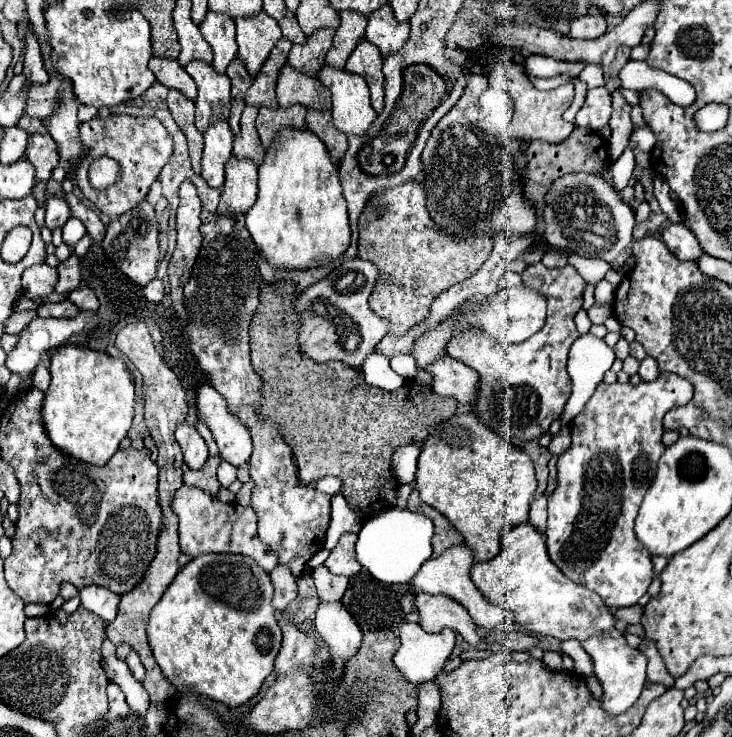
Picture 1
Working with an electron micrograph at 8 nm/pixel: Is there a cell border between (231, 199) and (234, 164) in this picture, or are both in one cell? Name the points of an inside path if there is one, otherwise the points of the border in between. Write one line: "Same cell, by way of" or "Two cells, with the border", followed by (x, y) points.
Same cell, by way of (238, 182)

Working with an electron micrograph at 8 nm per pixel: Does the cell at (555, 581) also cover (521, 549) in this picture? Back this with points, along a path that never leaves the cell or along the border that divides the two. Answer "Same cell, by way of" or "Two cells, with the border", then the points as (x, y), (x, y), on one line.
Same cell, by way of (529, 574)

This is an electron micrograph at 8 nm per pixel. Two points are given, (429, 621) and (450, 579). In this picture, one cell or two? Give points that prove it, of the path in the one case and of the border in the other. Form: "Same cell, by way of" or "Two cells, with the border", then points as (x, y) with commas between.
Two cells, with the border (415, 593), (424, 592), (432, 595), (446, 595), (446, 597), (458, 601), (468, 611), (472, 621), (481, 629)

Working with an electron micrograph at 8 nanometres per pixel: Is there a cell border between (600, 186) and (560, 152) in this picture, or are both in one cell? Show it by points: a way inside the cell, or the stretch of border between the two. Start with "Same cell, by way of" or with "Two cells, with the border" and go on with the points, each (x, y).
Two cells, with the border (539, 214), (541, 210), (544, 210), (544, 197), (548, 192), (549, 186), (558, 177), (568, 173), (588, 172), (611, 178)

